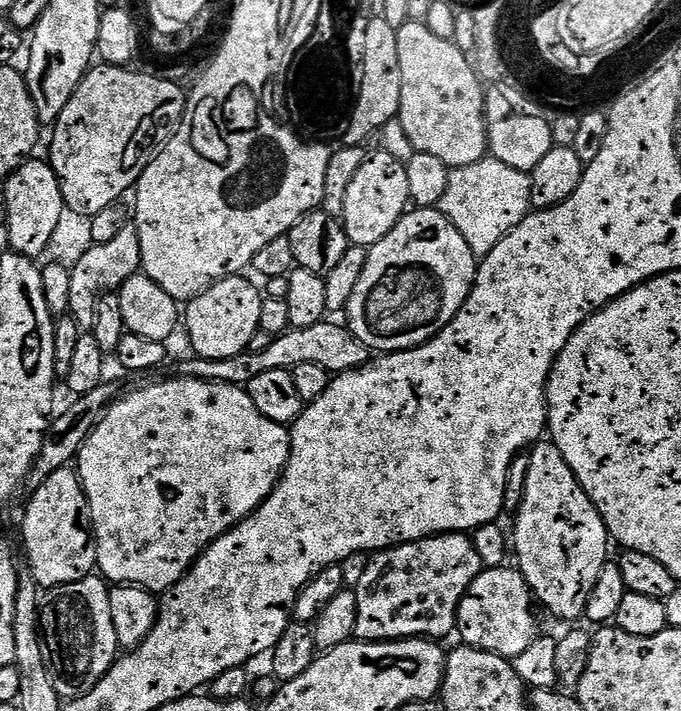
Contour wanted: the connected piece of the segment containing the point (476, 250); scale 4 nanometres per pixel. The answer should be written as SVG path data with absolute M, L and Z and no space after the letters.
M485 158L474 162L470 166L451 169L448 173L446 184L446 194L442 194L438 211L441 212L449 222L466 238L470 250L478 258L486 257L510 230L514 230L520 223L528 217L532 208L532 177L522 170L514 170L514 166L506 166L506 162Z

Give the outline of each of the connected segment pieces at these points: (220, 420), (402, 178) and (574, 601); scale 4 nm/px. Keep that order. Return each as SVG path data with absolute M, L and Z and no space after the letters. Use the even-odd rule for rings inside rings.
M173 379L117 399L78 455L103 579L116 586L134 584L153 594L175 586L219 536L260 508L292 456L291 431L266 418L241 385Z
M387 150L373 151L367 162L355 174L344 196L345 212L342 217L349 245L373 248L404 217L410 208L410 178L407 163L394 158Z
M537 443L531 449L529 460L524 500L514 516L514 556L520 559L520 572L539 603L541 600L560 620L576 620L579 616L581 619L598 574L602 574L610 560L608 528L556 444Z

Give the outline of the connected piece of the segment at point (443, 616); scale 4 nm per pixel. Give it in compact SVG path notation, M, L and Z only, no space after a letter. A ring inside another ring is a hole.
M445 532L442 536L429 536L426 540L397 544L394 548L385 548L375 553L368 561L366 574L362 574L362 582L354 589L358 598L355 639L360 642L417 638L443 641L443 636L451 632L453 635L457 631L456 615L462 598L484 569L472 536L462 532Z

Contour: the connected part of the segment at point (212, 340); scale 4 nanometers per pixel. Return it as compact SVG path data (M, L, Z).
M243 275L227 276L226 279L218 281L214 286L210 286L205 292L187 301L186 304L186 328L188 324L188 340L192 343L192 352L197 357L208 360L222 360L234 358L241 355L253 347L260 329L260 319L262 318L262 308L265 301L263 295L251 284L244 280Z

